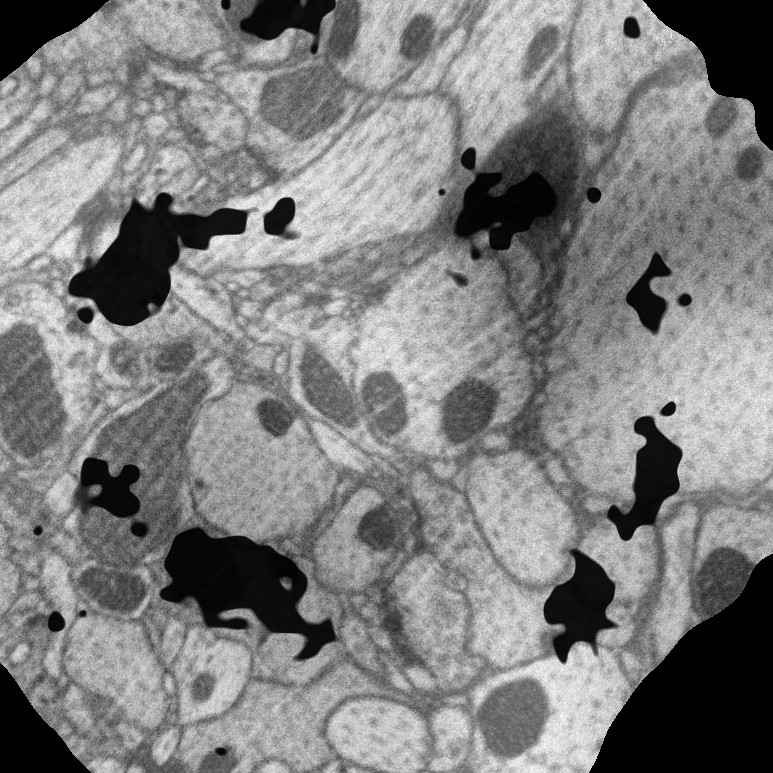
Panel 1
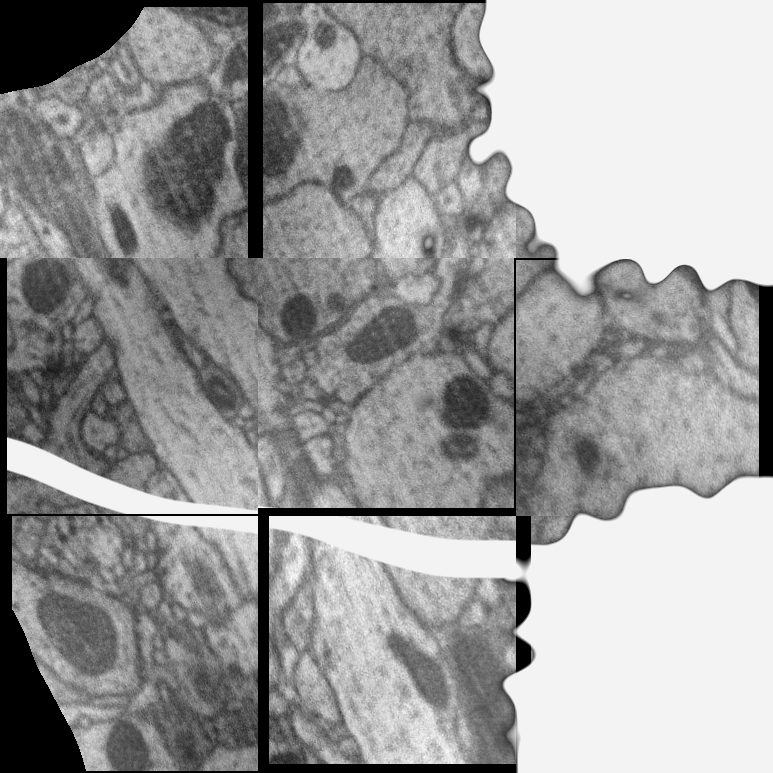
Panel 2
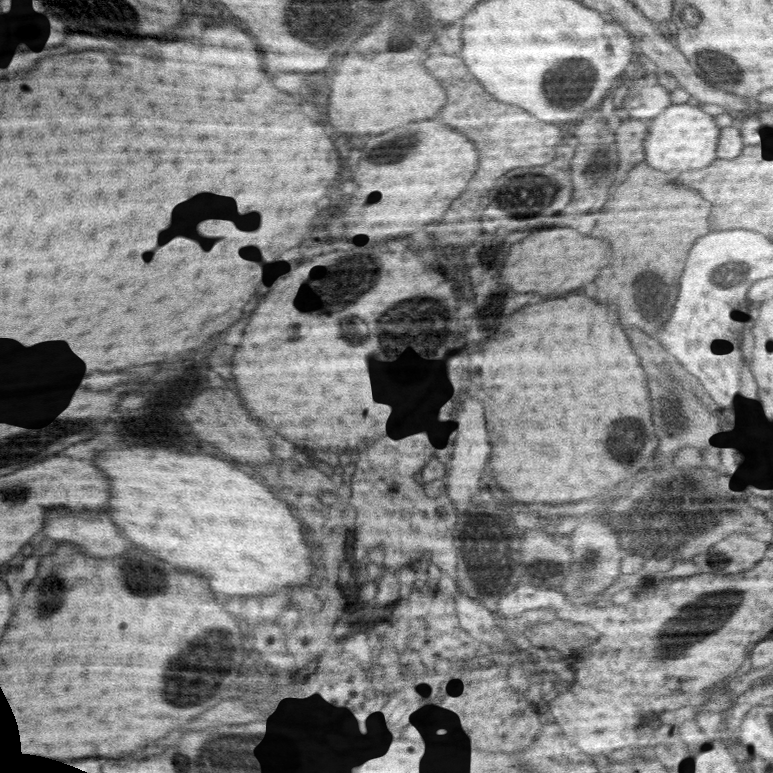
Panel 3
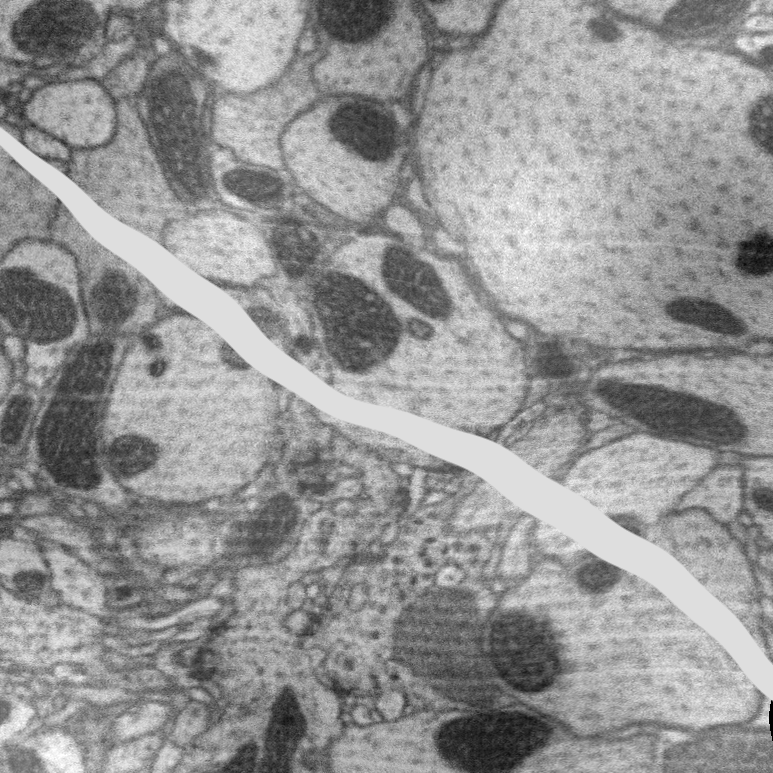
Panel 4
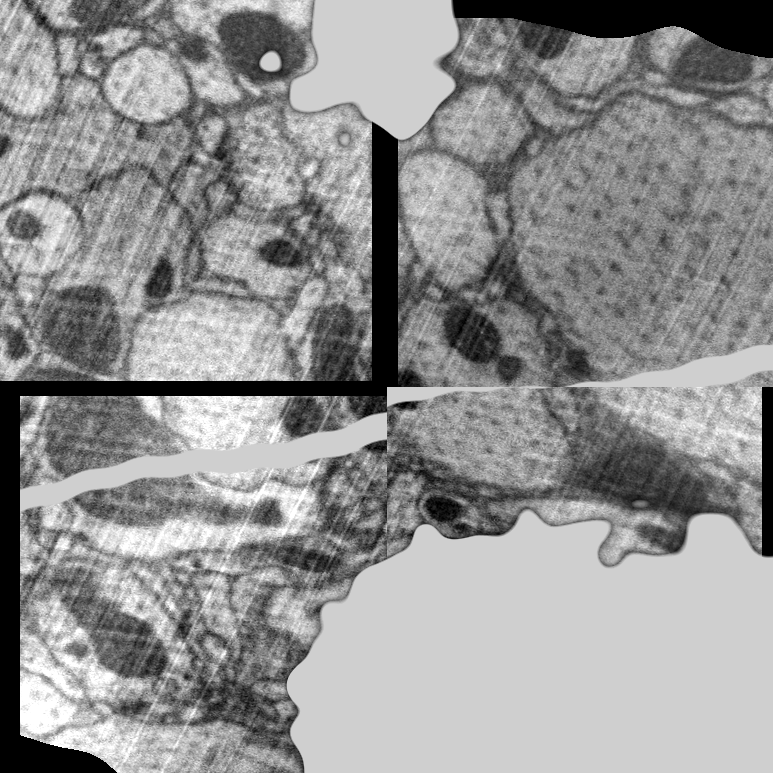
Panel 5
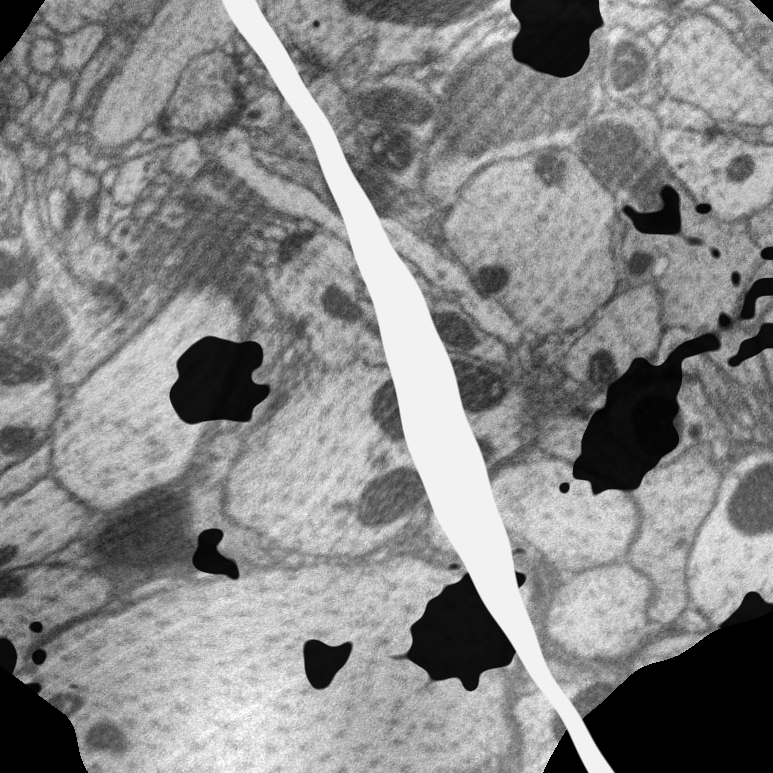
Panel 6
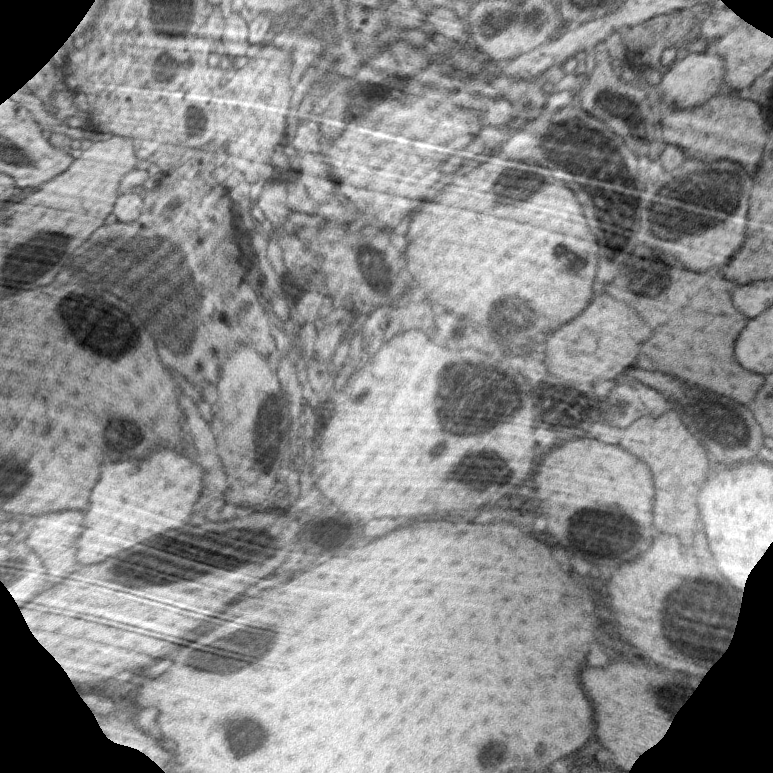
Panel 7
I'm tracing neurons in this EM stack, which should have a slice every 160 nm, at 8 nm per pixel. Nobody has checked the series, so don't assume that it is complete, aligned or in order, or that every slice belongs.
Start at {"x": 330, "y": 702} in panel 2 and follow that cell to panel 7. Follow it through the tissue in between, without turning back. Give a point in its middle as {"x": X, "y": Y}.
{"x": 53, "y": 534}

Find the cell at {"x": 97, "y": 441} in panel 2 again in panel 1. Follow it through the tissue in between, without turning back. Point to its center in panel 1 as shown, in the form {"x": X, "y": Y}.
{"x": 208, "y": 299}

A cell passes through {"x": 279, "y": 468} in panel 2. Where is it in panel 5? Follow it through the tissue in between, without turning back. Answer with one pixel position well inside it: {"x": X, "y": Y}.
{"x": 397, "y": 515}

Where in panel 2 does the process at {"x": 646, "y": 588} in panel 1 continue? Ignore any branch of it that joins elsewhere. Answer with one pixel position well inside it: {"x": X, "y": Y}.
{"x": 655, "y": 298}

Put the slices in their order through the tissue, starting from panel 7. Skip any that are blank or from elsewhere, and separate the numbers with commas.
7, 4, 3, 6, 1, 5, 2

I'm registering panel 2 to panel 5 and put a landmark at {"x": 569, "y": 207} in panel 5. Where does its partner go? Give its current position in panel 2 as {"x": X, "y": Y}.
{"x": 644, "y": 409}

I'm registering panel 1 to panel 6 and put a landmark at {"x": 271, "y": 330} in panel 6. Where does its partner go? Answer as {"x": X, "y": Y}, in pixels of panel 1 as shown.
{"x": 325, "y": 276}

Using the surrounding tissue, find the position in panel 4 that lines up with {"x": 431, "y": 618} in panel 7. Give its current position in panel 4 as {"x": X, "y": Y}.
{"x": 538, "y": 189}

